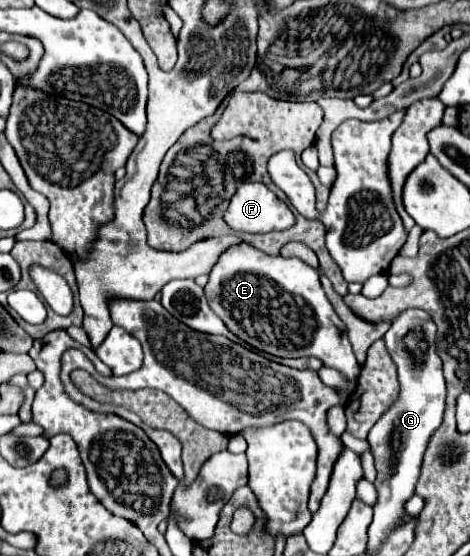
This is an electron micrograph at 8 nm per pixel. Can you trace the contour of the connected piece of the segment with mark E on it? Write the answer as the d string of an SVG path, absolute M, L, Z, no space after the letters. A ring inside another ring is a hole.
M243 242L219 258L209 274L205 294L211 310L251 348L281 358L315 356L323 360L325 366L343 372L351 382L357 380L361 368L351 350L347 326L337 318L325 296L319 270L299 258L269 256Z

